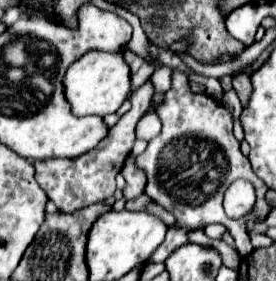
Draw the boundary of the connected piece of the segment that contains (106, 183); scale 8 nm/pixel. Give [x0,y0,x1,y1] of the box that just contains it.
[34,80,154,212]

